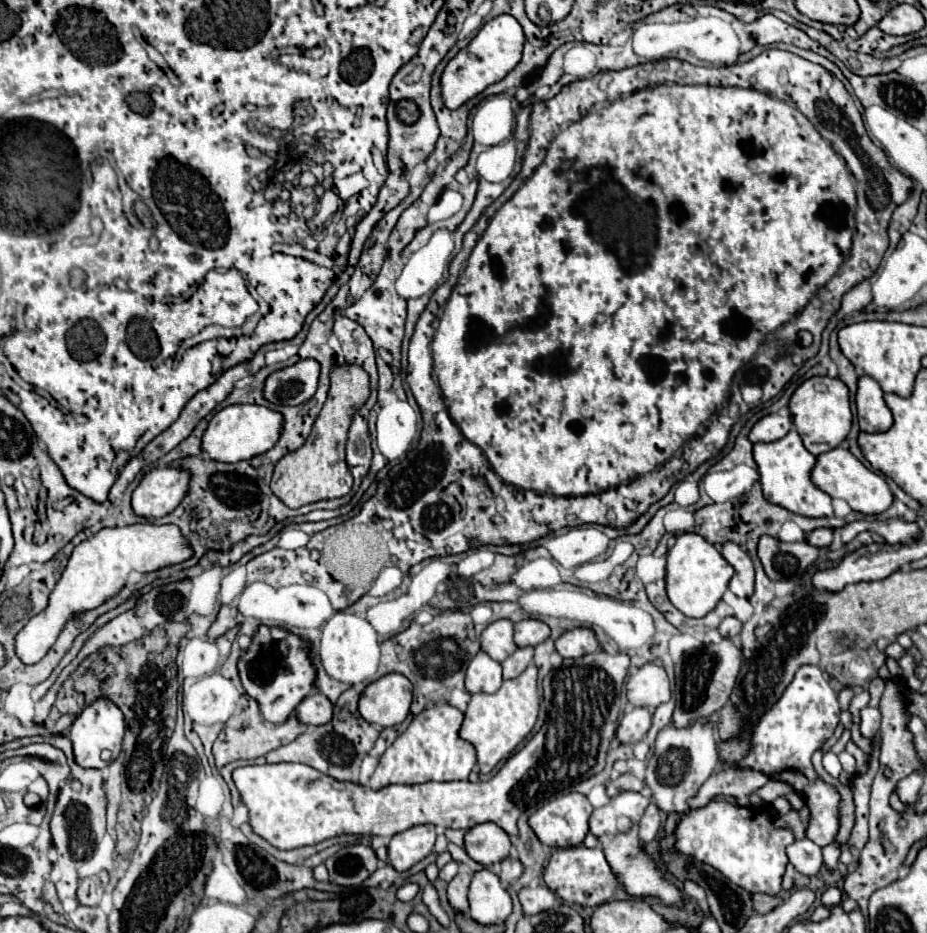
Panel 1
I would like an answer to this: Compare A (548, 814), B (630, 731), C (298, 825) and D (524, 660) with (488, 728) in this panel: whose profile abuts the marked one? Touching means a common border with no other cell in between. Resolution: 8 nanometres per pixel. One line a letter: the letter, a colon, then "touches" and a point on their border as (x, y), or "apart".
A: apart
B: apart
C: touches (501, 763)
D: touches (519, 673)

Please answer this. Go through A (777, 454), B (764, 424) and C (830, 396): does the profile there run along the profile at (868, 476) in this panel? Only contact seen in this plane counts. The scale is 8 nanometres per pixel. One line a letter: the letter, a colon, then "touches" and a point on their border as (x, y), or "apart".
A: touches (814, 483)
B: apart
C: touches (828, 450)

